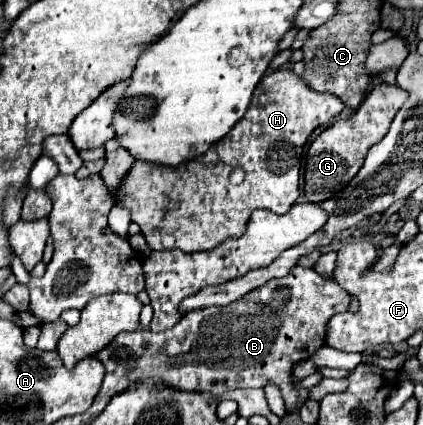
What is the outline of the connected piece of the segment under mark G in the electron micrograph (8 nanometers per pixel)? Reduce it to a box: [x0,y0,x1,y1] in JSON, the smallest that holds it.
[305,83,407,203]

